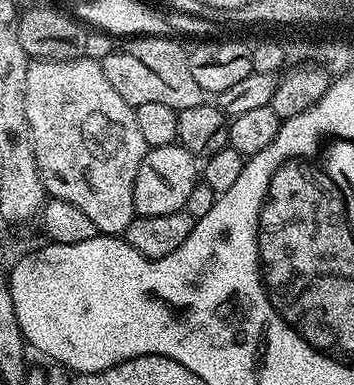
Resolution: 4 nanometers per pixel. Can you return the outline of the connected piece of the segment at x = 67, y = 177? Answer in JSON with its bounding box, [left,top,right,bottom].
[25,56,149,235]

